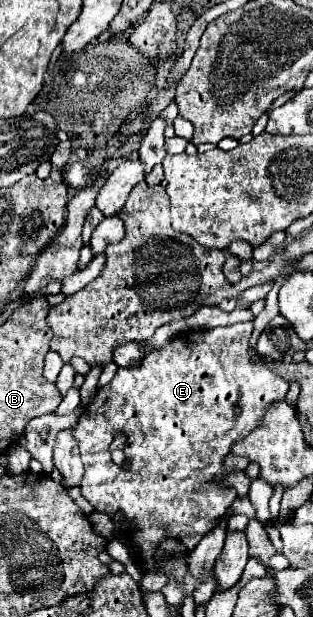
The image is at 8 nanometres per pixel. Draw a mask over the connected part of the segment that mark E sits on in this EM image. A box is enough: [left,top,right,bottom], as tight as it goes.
[73,321,289,569]

